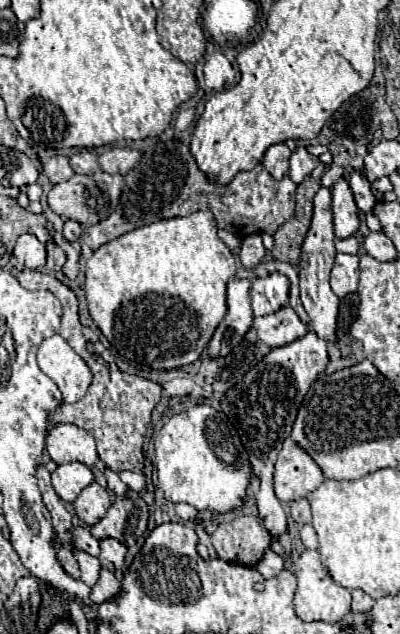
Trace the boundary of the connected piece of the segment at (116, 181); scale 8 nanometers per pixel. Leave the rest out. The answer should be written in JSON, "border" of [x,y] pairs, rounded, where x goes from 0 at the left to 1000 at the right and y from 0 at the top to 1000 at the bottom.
{"border":[[[245,270],[225,279],[220,276],[185,276],[180,282],[130,295],[130,301],[120,304],[120,323],[140,339],[195,349],[210,358],[225,358],[225,355],[240,355],[255,345],[265,345],[290,330],[290,323],[300,317],[305,295],[310,295],[305,276],[270,276],[260,270]]]}

